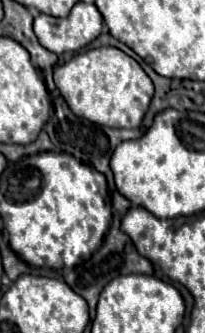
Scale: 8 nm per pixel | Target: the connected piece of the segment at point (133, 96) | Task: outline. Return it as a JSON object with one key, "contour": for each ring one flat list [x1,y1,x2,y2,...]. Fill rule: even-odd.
{"contour":[[111,46,75,54,69,62,55,68,53,78,71,112,101,126,137,128,153,98,153,82,145,70,131,56]]}

